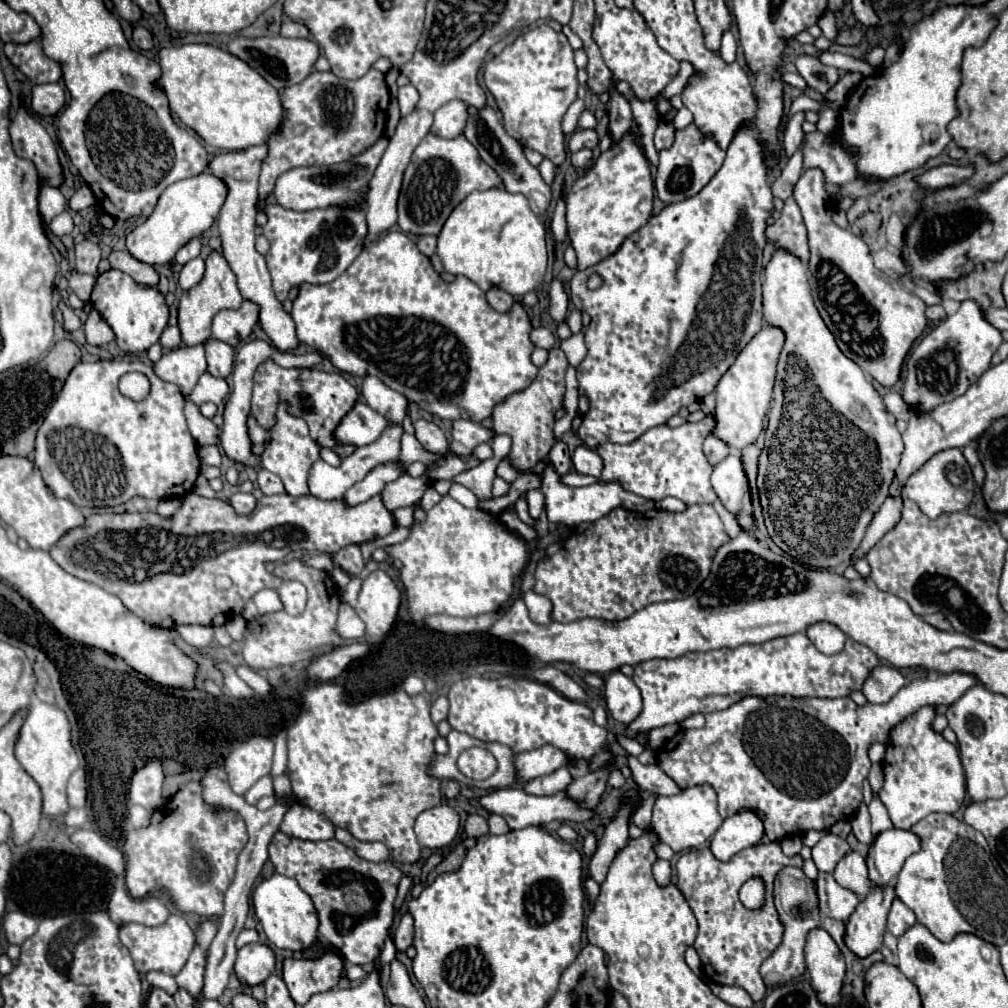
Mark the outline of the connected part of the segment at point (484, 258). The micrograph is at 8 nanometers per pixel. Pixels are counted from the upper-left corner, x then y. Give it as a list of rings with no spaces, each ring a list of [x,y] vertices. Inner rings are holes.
[[[490,188],[484,192],[472,192],[466,200],[462,200],[438,234],[438,256],[450,274],[462,274],[474,284],[478,284],[484,292],[490,286],[498,286],[512,296],[524,296],[526,292],[534,290],[536,284],[542,280],[546,272],[546,240],[544,240],[544,226],[540,224],[538,216],[530,210],[528,200],[522,194],[510,194],[504,188]]]

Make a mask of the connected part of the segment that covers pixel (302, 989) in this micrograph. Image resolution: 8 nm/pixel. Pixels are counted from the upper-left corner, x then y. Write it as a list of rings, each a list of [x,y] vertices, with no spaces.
[[[326,952],[318,960],[284,960],[282,978],[292,1000],[304,1006],[310,996],[334,988],[340,980],[342,958],[336,952]]]

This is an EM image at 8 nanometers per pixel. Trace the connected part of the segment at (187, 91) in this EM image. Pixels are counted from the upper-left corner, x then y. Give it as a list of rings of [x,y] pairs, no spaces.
[[[184,44],[158,52],[162,76],[156,86],[166,94],[170,110],[206,144],[220,150],[242,150],[266,142],[280,126],[278,90],[238,56],[212,44]]]

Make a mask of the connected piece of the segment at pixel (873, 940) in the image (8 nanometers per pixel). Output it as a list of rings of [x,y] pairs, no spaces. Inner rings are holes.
[[[874,886],[870,894],[858,904],[846,922],[846,946],[856,956],[868,956],[882,946],[886,930],[886,916],[892,900],[896,898],[894,886]]]

